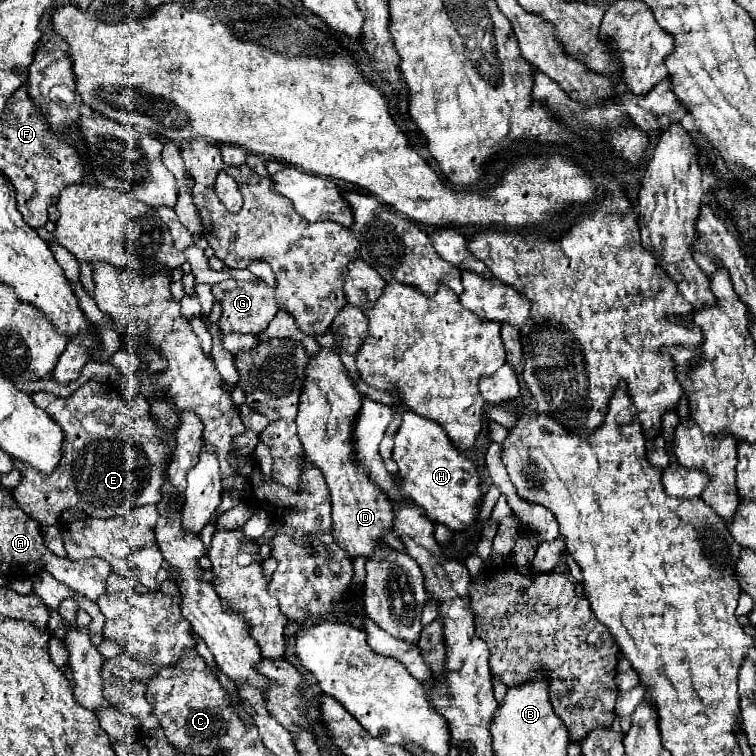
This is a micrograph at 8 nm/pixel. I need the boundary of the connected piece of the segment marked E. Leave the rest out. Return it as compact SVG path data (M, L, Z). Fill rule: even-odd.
M86 382L80 386L72 396L58 398L48 392L36 392L32 394L32 402L50 414L52 420L56 420L64 432L64 446L62 446L62 460L56 466L56 470L46 476L32 468L26 462L14 460L14 468L20 472L20 484L12 490L18 506L34 518L40 526L54 526L58 522L58 516L68 508L78 508L86 516L94 518L114 518L114 516L126 516L130 510L146 504L158 504L160 502L160 486L164 484L164 466L172 450L174 442L162 442L160 430L156 430L156 422L148 416L148 400L142 396L136 396L132 402L126 402L120 398L118 390L112 384L102 382Z

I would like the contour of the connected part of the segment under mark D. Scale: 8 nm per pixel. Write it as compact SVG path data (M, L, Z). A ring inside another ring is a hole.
M320 348L316 356L310 358L306 368L306 384L300 396L298 408L298 438L304 446L306 460L318 466L326 478L332 496L332 520L334 538L344 546L344 550L354 556L372 556L376 550L376 540L382 532L392 528L394 508L384 490L380 490L368 474L354 462L352 430L362 406L362 394L352 386L346 368L336 354L336 350Z

